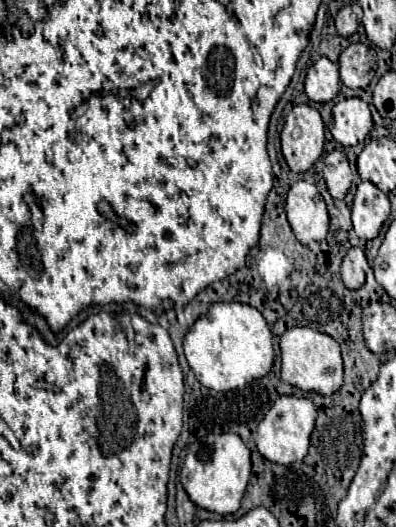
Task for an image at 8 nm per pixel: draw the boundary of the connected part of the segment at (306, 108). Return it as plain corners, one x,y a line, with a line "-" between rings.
295,105
281,131
281,151
291,171
307,171
323,153
325,127
321,115
311,105

